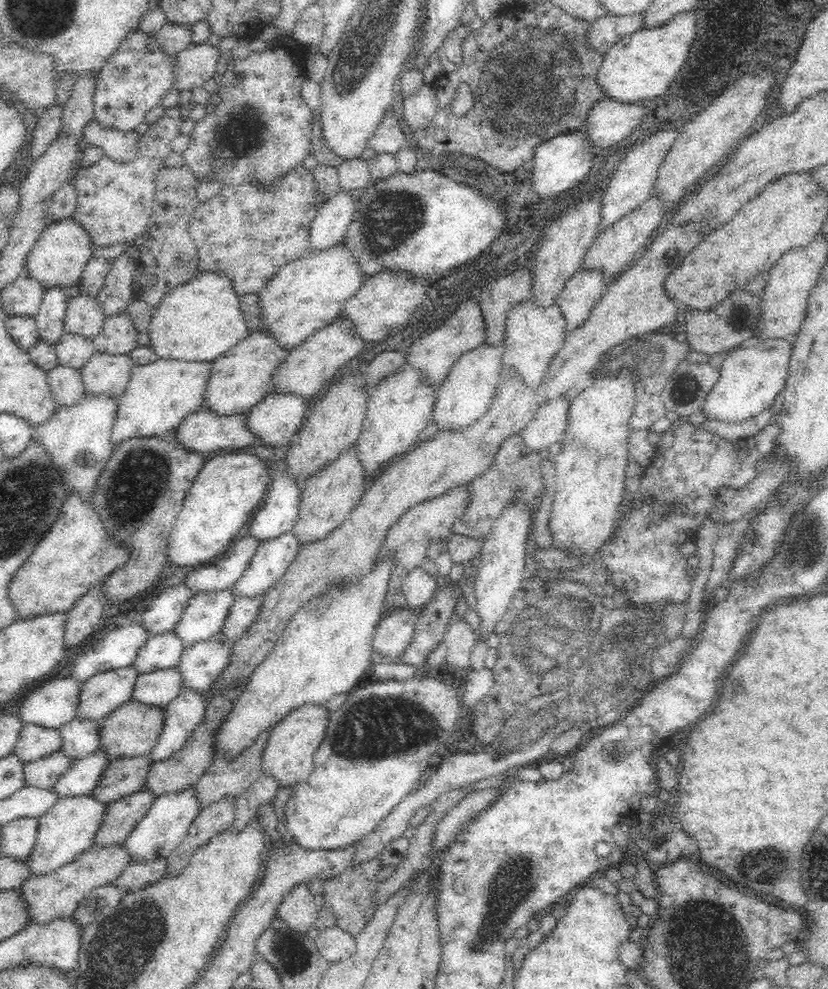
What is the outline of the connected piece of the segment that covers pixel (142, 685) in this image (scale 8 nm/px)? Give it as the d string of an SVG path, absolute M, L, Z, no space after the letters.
M178 665L156 669L138 676L132 699L144 704L166 706L184 689L184 675Z

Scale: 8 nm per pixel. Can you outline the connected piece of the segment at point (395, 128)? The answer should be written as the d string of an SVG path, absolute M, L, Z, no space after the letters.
M392 110L384 114L382 122L377 126L377 129L369 138L369 148L372 148L376 155L392 154L397 152L409 143L405 138L405 133L400 126L399 120L394 116Z

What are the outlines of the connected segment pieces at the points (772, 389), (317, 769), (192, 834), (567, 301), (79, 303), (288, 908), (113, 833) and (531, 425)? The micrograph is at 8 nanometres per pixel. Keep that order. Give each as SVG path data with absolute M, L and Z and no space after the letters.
M787 338L761 340L754 346L735 349L724 360L718 382L706 396L701 412L709 420L738 422L752 418L774 403L788 380L794 343Z
M432 676L424 677L410 677L405 680L384 680L368 683L364 687L357 686L348 693L348 696L342 705L337 710L332 711L330 714L330 722L328 722L328 728L326 728L326 734L320 743L318 750L314 753L313 763L314 770L312 774L294 783L291 786L291 797L285 804L285 828L289 834L294 838L293 840L310 850L344 850L344 848L352 847L359 843L369 832L372 832L379 824L381 820L384 820L388 814L394 810L395 806L398 806L405 796L408 796L411 792L414 792L421 785L422 781L428 774L429 770L426 766L430 766L430 754L440 750L442 748L442 740L438 738L442 732L452 732L454 728L454 722L460 722L456 718L462 718L460 712L462 710L461 701L459 700L459 683L456 680L453 681L435 681Z
M227 796L201 808L184 840L169 854L168 868L164 876L179 873L191 860L196 849L206 844L216 833L231 828L235 820L235 798Z
M580 268L567 280L556 298L567 324L567 333L588 318L592 307L605 293L608 283L600 268Z
M89 296L69 297L62 328L66 334L91 338L100 332L106 316L96 298Z
M307 883L295 884L282 897L277 914L292 929L302 933L316 927L320 917L324 916L323 910L314 903L314 894L308 889Z
M143 787L138 792L109 803L106 818L96 832L93 844L109 845L126 841L130 832L148 814L156 798L156 792Z
M560 395L545 402L520 432L524 443L536 452L540 449L556 448L556 442L562 439L568 424L568 408L570 400L566 396Z

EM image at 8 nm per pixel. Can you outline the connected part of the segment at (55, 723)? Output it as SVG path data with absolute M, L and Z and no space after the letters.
M74 675L46 681L44 686L35 688L25 698L19 709L22 721L25 724L60 728L76 717L82 683Z

